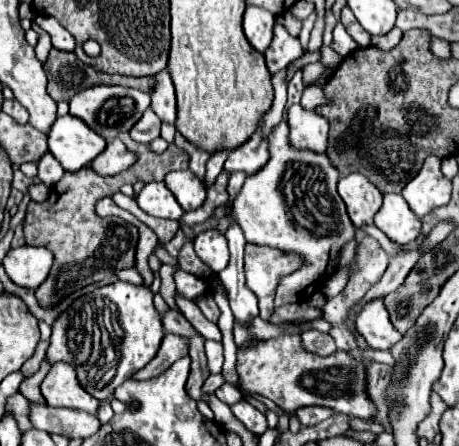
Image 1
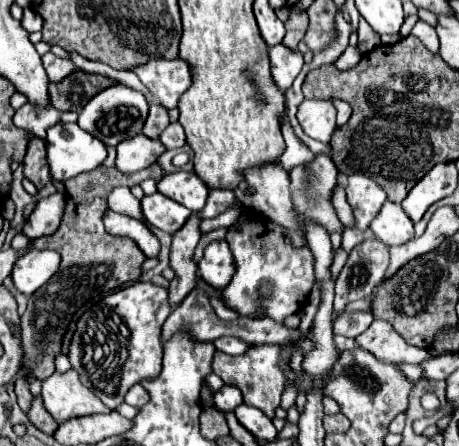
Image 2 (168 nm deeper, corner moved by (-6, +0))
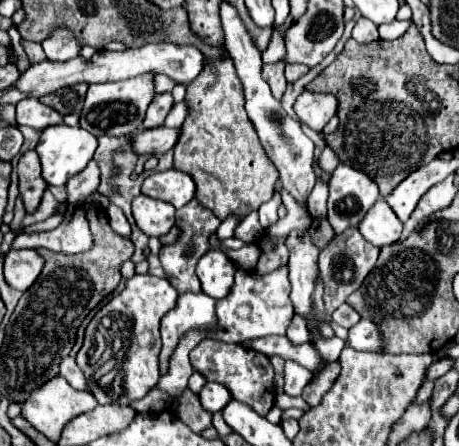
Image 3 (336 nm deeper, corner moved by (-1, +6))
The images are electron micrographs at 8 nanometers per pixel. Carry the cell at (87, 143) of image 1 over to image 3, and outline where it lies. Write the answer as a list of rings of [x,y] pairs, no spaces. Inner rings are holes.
[[[59,124],[59,126],[45,128],[41,132],[41,140],[35,148],[35,152],[39,154],[39,160],[41,160],[43,180],[49,186],[65,186],[71,176],[79,174],[89,164],[89,160],[95,154],[95,148],[97,148],[97,138],[93,134],[89,134],[87,130],[83,130],[81,126],[71,128],[67,124]]]

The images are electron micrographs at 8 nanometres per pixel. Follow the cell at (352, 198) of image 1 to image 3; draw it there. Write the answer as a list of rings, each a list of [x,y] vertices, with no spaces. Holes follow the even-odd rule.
[[[339,164],[331,174],[327,200],[327,220],[335,234],[341,234],[349,226],[357,226],[377,200],[379,188],[367,174]]]

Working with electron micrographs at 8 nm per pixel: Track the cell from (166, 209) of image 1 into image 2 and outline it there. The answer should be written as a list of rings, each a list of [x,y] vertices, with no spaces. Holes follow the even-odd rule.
[[[160,192],[142,198],[142,212],[154,228],[160,228],[168,234],[174,234],[176,230],[180,230],[182,224],[192,214],[192,212],[188,212],[188,208],[162,196]]]

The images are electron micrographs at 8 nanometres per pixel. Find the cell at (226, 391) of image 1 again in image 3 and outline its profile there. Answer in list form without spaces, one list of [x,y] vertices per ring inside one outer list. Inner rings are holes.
[[[207,382],[201,388],[199,398],[201,398],[201,406],[213,414],[213,412],[219,412],[227,406],[227,402],[231,400],[231,394],[227,394],[225,386],[219,386],[217,382]]]

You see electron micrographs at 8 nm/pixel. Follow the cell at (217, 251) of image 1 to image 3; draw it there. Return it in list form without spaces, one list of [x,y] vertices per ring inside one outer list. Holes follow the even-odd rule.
[[[217,248],[203,254],[203,258],[197,264],[201,290],[215,300],[221,300],[229,294],[233,286],[233,274],[235,274],[235,264]]]

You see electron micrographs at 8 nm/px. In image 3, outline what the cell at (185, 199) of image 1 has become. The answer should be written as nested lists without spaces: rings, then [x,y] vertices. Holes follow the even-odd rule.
[[[171,168],[165,172],[153,172],[151,176],[147,176],[141,186],[141,192],[145,196],[169,202],[175,208],[181,208],[193,200],[195,182],[185,172]]]

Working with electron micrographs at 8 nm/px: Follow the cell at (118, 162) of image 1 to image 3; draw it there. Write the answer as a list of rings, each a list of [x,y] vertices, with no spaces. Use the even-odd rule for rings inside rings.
[[[149,128],[131,136],[131,148],[135,154],[165,154],[173,150],[179,140],[179,128]]]

